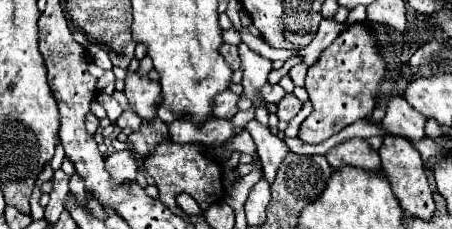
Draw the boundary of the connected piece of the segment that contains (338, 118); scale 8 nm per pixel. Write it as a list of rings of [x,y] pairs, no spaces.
[[[355,24],[343,30],[337,40],[321,54],[319,62],[307,70],[305,88],[309,92],[313,112],[303,120],[299,138],[307,144],[319,144],[355,120],[371,116],[375,108],[375,94],[383,82],[383,76],[385,60],[381,58],[369,28]]]

